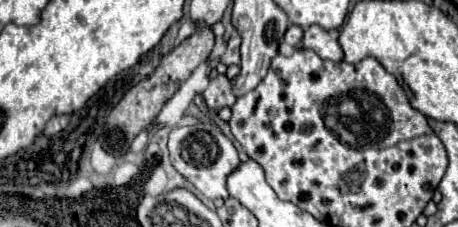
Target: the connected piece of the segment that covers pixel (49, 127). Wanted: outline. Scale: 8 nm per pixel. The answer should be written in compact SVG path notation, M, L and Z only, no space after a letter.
M56 115L56 117L52 117L52 119L46 123L44 135L48 135L48 137L58 135L60 131L64 131L64 127L68 127L68 121L70 121L68 115Z

